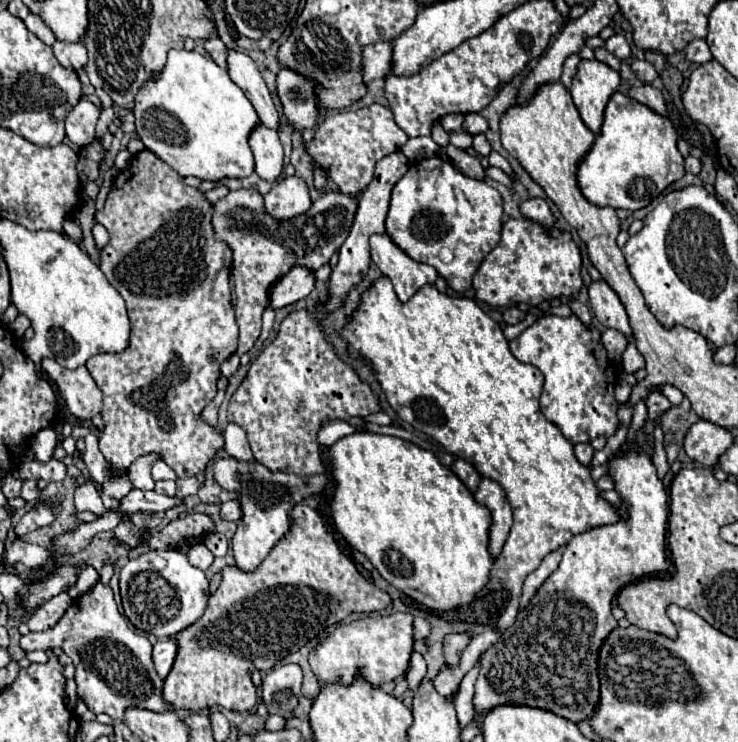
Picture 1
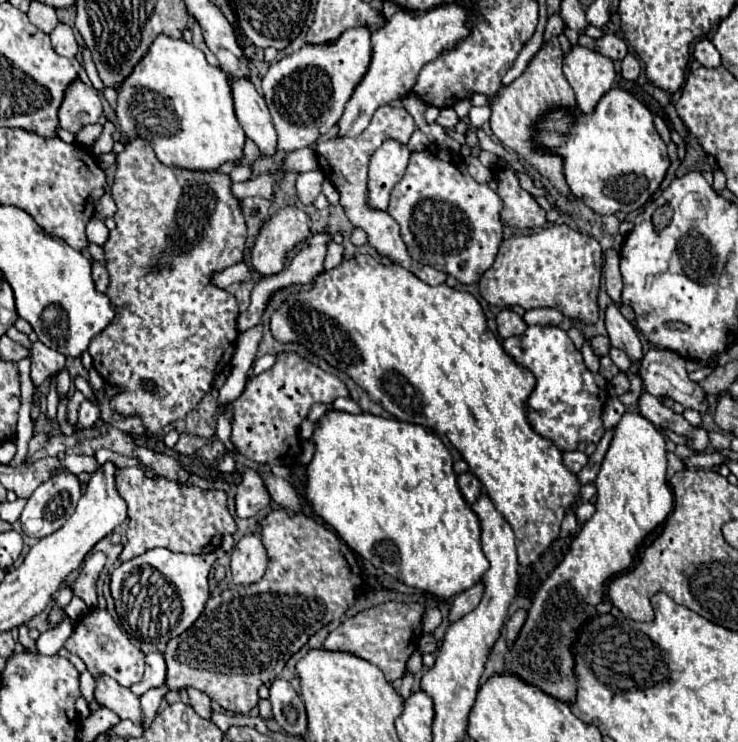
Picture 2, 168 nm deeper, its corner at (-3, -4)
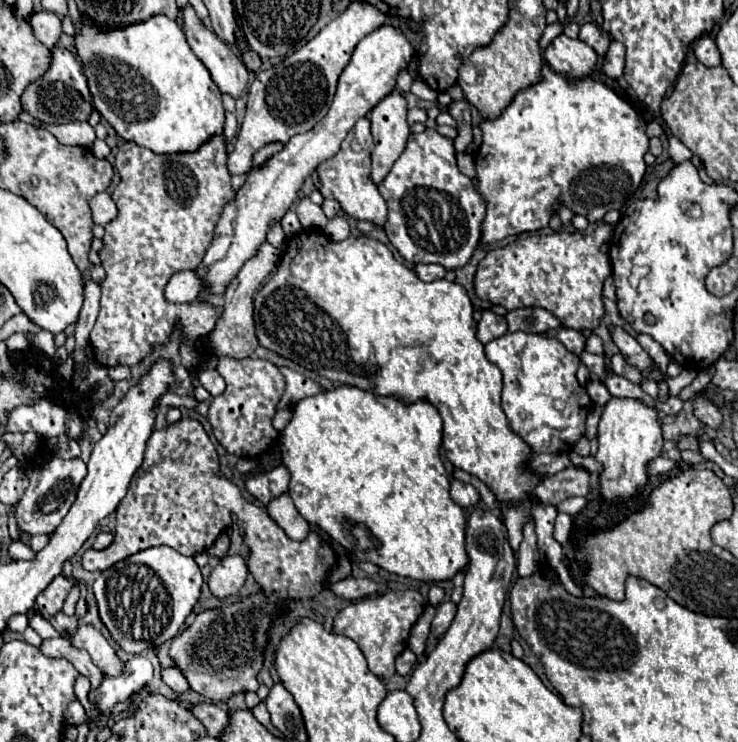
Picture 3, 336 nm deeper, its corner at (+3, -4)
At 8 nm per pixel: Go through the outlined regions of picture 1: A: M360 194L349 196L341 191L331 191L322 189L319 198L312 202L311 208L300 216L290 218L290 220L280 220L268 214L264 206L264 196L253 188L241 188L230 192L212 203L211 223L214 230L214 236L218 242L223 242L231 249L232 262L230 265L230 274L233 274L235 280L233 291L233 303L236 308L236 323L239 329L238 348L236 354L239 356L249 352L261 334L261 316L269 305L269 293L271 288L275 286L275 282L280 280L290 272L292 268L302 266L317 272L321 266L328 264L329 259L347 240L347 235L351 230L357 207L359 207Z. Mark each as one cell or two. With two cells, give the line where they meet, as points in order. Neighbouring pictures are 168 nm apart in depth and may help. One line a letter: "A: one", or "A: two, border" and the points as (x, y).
A: one

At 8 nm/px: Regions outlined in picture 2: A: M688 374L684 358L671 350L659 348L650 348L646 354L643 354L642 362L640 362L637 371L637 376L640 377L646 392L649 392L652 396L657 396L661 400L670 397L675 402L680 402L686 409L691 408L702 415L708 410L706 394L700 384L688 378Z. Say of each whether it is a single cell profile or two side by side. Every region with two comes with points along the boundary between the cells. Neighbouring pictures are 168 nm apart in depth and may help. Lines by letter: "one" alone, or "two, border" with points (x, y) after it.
A: one

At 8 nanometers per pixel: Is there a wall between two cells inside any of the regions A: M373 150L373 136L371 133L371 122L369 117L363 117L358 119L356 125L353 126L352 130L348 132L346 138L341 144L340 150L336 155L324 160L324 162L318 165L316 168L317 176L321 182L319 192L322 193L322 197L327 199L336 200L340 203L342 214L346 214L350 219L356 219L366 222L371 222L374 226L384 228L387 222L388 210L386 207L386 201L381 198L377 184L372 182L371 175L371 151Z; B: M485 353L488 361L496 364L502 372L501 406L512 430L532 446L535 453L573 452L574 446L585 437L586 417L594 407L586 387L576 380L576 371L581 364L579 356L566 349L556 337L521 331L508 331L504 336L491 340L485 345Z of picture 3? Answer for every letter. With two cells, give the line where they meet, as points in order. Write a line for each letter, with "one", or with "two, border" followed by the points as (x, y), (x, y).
A: one
B: one

